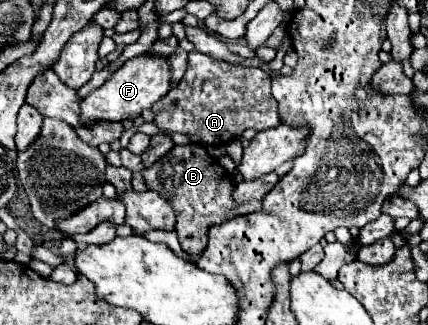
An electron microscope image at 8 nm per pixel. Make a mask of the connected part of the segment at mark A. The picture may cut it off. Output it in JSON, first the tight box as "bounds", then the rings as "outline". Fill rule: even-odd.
{"bounds":[152,50,280,146],"outline":[[[196,50],[188,54],[188,70],[178,86],[170,90],[170,96],[162,98],[162,104],[154,104],[152,112],[160,130],[186,134],[192,144],[202,146],[228,144],[242,136],[246,128],[268,130],[280,124],[278,106],[270,94],[270,76],[262,68],[234,66]]]}

